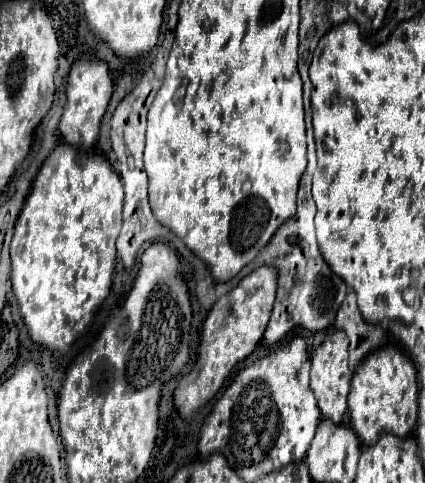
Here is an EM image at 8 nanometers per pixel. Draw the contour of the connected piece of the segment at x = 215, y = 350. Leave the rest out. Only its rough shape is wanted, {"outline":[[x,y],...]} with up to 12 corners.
{"outline":[[259,266],[213,304],[199,360],[175,388],[191,418],[261,342],[277,270]]}

